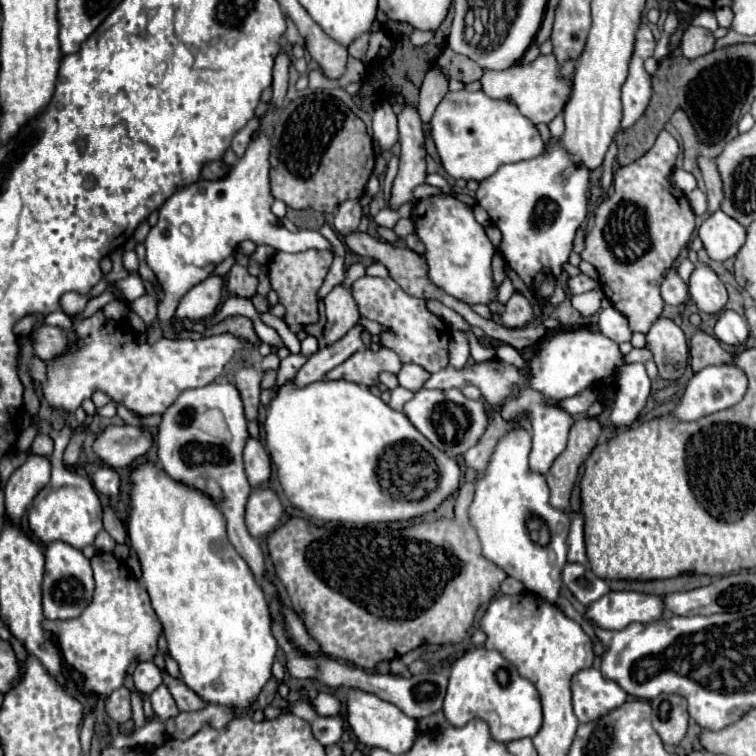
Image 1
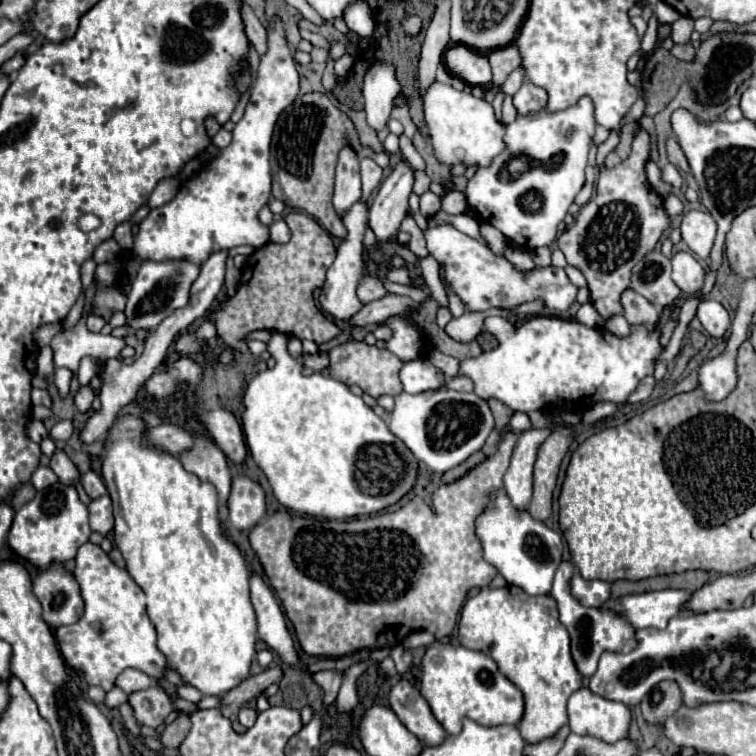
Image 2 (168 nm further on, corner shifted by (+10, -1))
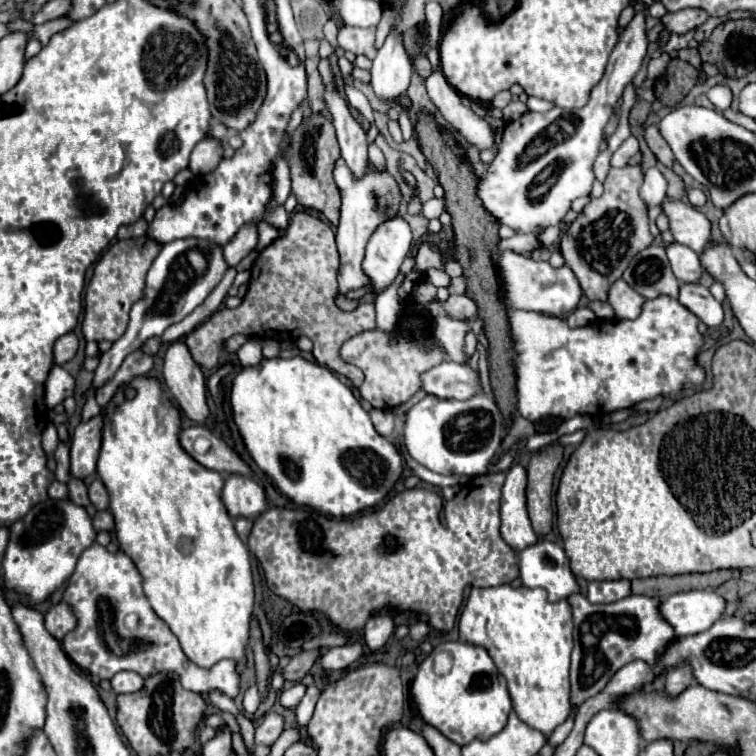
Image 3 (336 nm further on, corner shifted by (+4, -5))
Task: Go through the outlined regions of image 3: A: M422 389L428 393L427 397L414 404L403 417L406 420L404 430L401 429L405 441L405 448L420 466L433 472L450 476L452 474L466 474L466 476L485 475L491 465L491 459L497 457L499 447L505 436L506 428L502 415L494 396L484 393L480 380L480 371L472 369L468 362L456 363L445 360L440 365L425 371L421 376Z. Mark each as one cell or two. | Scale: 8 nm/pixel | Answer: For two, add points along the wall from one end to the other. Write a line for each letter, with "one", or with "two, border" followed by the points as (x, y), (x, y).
A: two, border (484, 393), (467, 399), (441, 398), (428, 394)

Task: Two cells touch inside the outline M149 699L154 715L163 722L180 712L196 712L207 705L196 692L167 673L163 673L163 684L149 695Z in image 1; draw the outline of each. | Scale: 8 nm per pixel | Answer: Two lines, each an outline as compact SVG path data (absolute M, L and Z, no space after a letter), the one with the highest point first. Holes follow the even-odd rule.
M163 673L163 683L174 697L180 712L196 712L206 707L207 703L196 692L188 688L186 684L183 684L181 680L176 680L170 674Z
M164 683L160 684L160 686L149 695L149 699L152 703L151 706L154 710L154 715L163 722L180 714L174 697L172 697L172 694L170 694L168 687L165 686Z

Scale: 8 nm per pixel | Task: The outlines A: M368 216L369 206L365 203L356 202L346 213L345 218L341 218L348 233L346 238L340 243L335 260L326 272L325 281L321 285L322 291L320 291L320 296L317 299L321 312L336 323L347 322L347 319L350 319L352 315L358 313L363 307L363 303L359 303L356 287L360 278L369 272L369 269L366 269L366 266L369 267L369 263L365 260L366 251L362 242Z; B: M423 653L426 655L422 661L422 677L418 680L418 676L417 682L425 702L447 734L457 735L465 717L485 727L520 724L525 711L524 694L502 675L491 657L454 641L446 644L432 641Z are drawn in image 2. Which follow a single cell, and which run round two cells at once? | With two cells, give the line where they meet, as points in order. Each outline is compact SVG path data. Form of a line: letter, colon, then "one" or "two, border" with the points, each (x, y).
A: one
B: one

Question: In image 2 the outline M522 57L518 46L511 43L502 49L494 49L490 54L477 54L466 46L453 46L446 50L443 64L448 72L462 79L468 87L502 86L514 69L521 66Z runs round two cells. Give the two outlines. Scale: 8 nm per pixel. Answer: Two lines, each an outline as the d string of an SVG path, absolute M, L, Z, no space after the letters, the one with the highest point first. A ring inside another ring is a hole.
M511 43L502 49L494 49L487 56L493 76L491 84L496 88L502 86L510 72L522 64L522 57L515 43Z
M453 46L446 50L443 64L448 72L462 79L468 87L490 87L493 79L487 54L477 54L466 46Z

